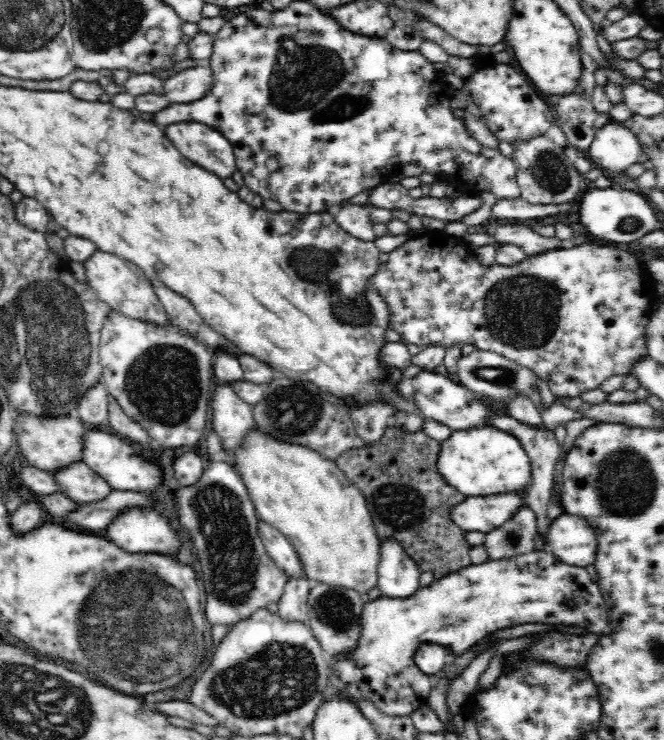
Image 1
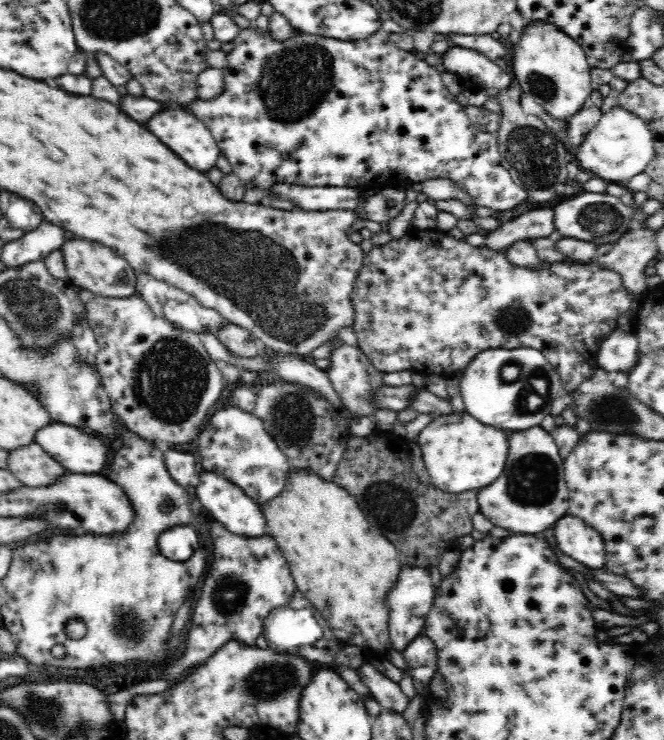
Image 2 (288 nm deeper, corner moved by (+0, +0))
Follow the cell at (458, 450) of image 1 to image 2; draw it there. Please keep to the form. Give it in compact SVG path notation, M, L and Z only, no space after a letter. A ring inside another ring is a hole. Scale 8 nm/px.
M442 414L414 438L422 450L422 460L432 478L432 484L446 494L478 492L496 482L506 468L510 440L508 434L492 426L484 426L470 414Z

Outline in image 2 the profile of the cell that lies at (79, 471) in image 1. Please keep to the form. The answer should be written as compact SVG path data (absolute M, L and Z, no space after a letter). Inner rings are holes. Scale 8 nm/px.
M34 442L28 446L20 446L16 450L8 450L6 472L16 476L18 482L26 488L48 486L58 476L68 474L64 468L60 468L54 460L48 458L44 448L40 448Z

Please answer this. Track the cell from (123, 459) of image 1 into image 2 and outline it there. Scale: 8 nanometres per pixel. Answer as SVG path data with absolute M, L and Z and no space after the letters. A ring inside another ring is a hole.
M48 424L40 430L36 430L36 438L34 444L38 444L40 448L44 448L44 452L48 454L50 460L54 460L60 468L64 468L66 472L72 474L100 474L104 476L104 470L108 466L108 442L84 434L74 426L64 426L64 424Z

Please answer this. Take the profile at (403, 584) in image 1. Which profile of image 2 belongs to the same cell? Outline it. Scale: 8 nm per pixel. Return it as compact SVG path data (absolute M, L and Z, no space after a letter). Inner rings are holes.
M402 566L398 582L386 598L388 616L390 616L390 622L388 622L390 624L390 648L404 654L404 648L408 644L412 644L418 636L422 636L426 616L434 604L434 590L436 590L436 586L432 584L432 576L430 576L428 568Z

